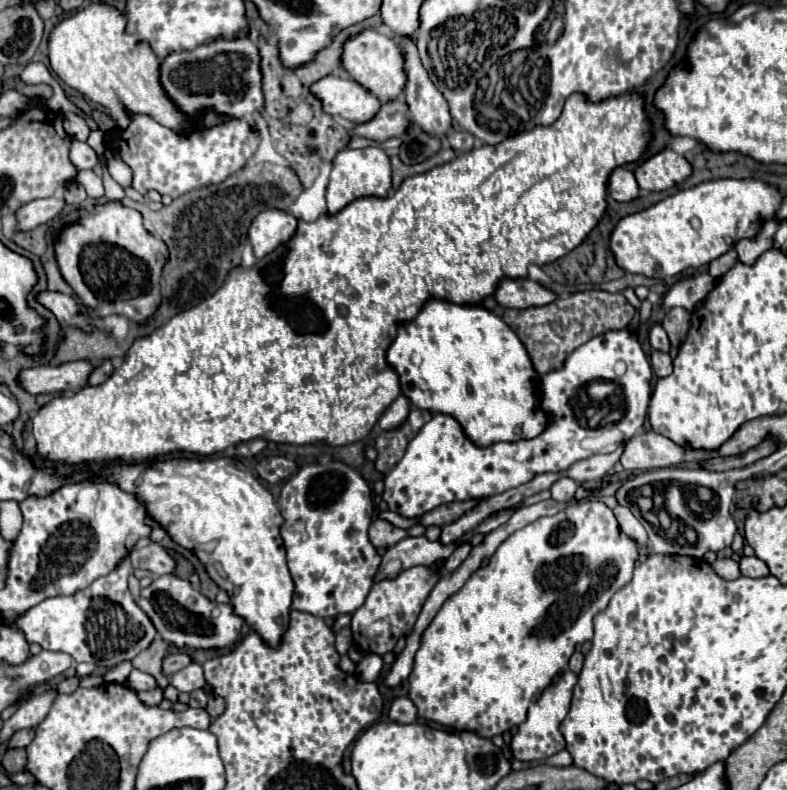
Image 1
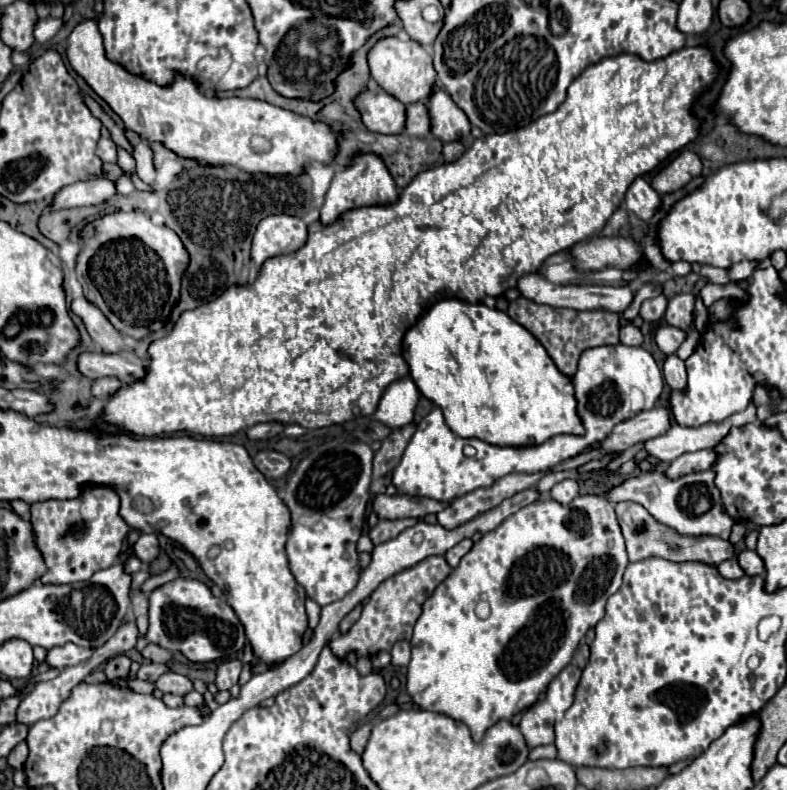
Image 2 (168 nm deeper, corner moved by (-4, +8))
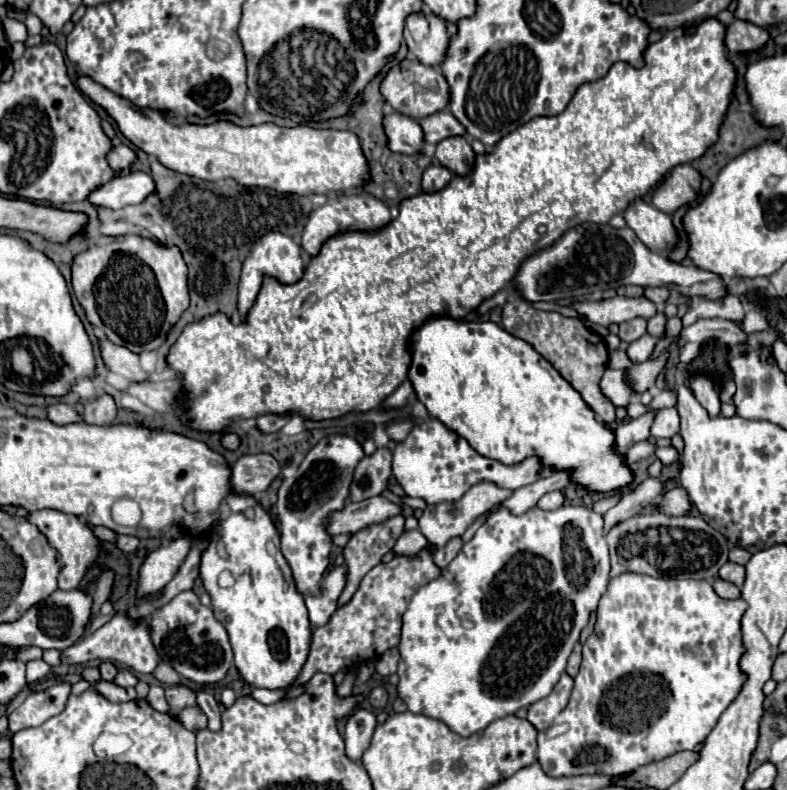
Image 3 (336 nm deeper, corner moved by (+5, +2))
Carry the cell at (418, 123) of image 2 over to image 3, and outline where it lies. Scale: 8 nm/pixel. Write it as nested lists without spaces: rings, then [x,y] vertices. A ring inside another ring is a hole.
[[[442,110],[442,112],[422,118],[420,126],[424,130],[422,152],[431,158],[434,158],[436,145],[440,140],[450,138],[450,136],[466,136],[466,128],[454,118],[450,110]]]

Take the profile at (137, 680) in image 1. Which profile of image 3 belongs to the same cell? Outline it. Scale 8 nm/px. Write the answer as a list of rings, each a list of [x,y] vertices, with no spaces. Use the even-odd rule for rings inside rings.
[[[166,686],[166,702],[172,708],[186,708],[186,706],[198,706],[196,704],[196,692],[186,686]]]

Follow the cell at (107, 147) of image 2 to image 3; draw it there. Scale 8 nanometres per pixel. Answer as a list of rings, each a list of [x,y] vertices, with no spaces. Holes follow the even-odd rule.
[[[124,144],[120,146],[114,146],[114,150],[110,152],[108,156],[108,164],[114,168],[114,170],[124,170],[124,168],[130,168],[132,164],[136,162],[136,152]]]

